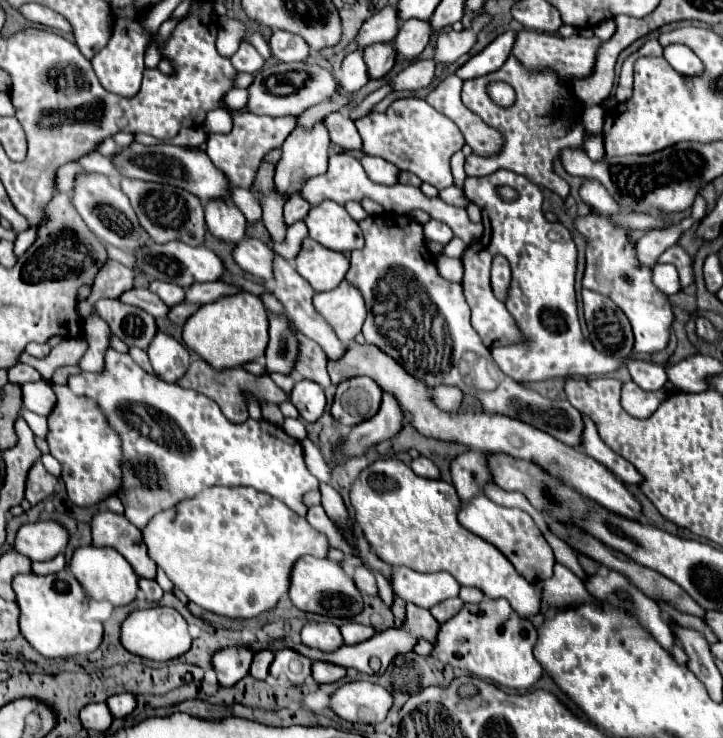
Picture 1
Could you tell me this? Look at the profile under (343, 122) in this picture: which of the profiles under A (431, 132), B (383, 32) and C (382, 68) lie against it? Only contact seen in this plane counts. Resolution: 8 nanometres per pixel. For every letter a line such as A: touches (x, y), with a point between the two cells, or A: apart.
A: touches (360, 134)
B: apart
C: apart

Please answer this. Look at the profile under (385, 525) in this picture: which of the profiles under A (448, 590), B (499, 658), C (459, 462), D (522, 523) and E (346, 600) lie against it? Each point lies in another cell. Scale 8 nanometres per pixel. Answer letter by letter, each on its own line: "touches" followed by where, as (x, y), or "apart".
A: touches (430, 572)
B: touches (518, 613)
C: touches (456, 492)
D: touches (493, 545)
E: apart

